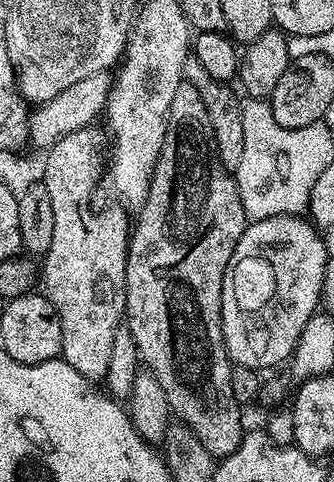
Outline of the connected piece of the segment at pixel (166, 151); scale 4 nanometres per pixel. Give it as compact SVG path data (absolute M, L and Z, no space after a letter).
M183 79L173 94L173 106L169 106L165 138L151 175L149 194L137 216L139 221L136 224L134 221L127 242L125 326L133 334L133 342L137 342L139 358L146 371L151 372L161 390L165 390L172 413L197 434L201 446L205 446L211 456L228 456L241 446L245 427L244 409L233 398L230 382L233 365L223 341L221 290L229 258L233 258L233 250L237 250L237 242L241 242L249 218L245 206L241 206L235 177L219 157L213 122L209 122L205 102L201 102L201 94L197 94L188 80Z

